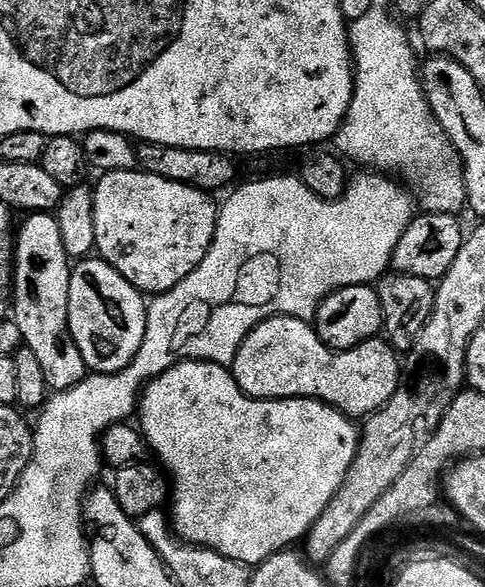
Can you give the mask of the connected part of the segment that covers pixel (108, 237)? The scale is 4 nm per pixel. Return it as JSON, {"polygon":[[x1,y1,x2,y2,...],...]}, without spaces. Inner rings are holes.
{"polygon":[[136,170,103,173,93,187,97,253,146,296,176,288,204,260,216,232,219,207,209,193]]}

